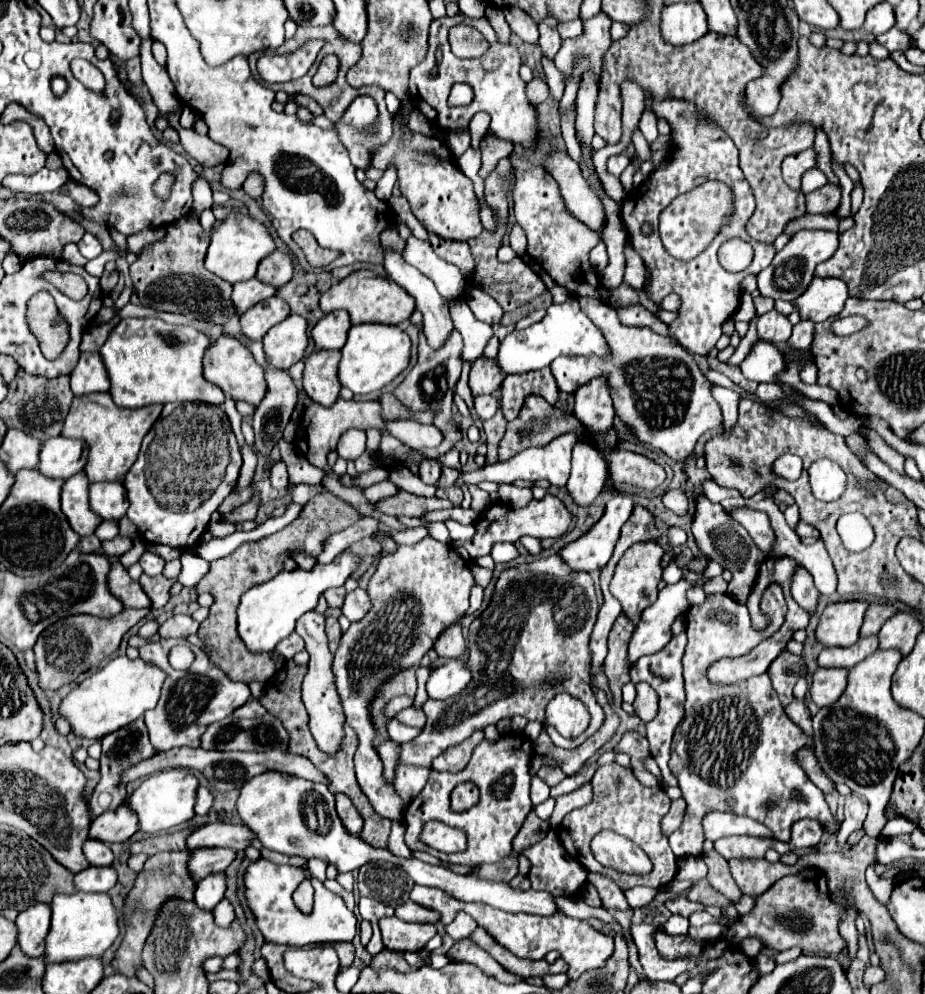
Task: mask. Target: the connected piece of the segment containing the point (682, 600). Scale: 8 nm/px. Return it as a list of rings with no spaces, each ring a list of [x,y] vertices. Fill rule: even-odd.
[[[686,580],[662,588],[656,604],[648,606],[640,614],[640,620],[630,640],[630,662],[636,662],[644,654],[658,652],[660,648],[664,648],[664,644],[668,644],[668,640],[672,638],[670,626],[674,618],[690,608],[686,598],[688,588],[690,584]]]

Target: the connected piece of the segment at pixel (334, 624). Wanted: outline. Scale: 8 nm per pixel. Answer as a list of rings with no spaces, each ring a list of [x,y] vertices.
[[[326,618],[326,634],[328,634],[328,638],[330,638],[330,648],[332,648],[332,652],[336,652],[336,648],[338,648],[338,642],[340,642],[340,624],[338,624],[338,620],[336,618]]]

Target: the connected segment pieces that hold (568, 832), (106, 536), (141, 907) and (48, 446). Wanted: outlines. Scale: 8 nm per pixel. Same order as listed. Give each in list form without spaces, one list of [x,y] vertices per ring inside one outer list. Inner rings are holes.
[[[608,764],[608,766],[600,766],[592,778],[592,802],[576,808],[572,812],[568,812],[558,828],[558,838],[564,846],[564,850],[568,852],[570,858],[574,858],[576,862],[584,864],[584,868],[588,872],[600,872],[610,876],[612,880],[616,880],[616,884],[620,888],[634,888],[634,886],[650,886],[650,888],[660,888],[668,882],[674,880],[676,876],[676,856],[668,844],[668,838],[660,832],[660,820],[662,816],[668,812],[670,808],[670,798],[662,788],[644,788],[636,778],[632,770],[622,768],[620,764]],[[612,828],[614,832],[630,838],[632,842],[636,842],[652,860],[654,868],[652,872],[640,876],[640,874],[622,874],[622,872],[614,872],[610,868],[600,868],[600,862],[594,860],[592,852],[590,852],[590,840],[592,836],[596,836],[596,832]]]
[[[104,520],[104,522],[100,524],[100,528],[96,530],[96,536],[98,536],[100,540],[110,540],[110,538],[114,538],[118,532],[120,532],[120,524],[118,524],[116,520],[112,520],[112,524],[108,524],[108,520]]]
[[[190,850],[182,852],[160,852],[156,856],[150,856],[142,868],[142,872],[136,878],[134,888],[130,890],[126,902],[124,902],[124,918],[126,918],[126,936],[122,946],[116,952],[114,958],[114,968],[120,974],[132,976],[134,968],[140,966],[140,956],[144,948],[144,940],[148,938],[148,932],[152,930],[154,918],[158,914],[158,908],[172,896],[180,896],[184,900],[190,900],[196,890],[196,882],[188,870],[188,860],[190,860]]]
[[[56,436],[46,440],[40,450],[40,464],[38,470],[50,478],[70,478],[78,474],[88,462],[88,448],[86,442]]]

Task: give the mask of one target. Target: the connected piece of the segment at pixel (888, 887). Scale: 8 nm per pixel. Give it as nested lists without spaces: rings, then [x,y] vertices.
[[[874,865],[867,868],[865,877],[874,896],[880,903],[886,905],[895,886],[895,881],[877,876]]]

